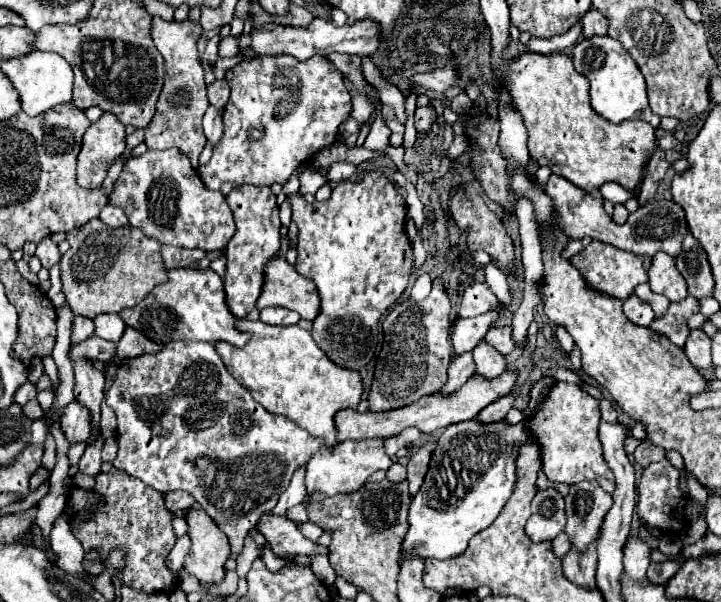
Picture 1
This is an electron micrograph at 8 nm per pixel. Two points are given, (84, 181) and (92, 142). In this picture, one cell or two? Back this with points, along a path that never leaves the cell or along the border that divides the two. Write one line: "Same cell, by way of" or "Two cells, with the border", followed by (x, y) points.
Same cell, by way of (84, 158)

